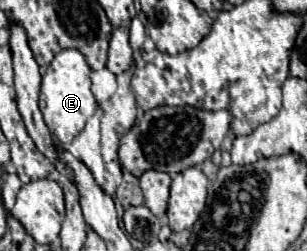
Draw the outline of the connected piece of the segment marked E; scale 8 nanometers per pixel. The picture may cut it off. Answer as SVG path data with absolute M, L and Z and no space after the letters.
M63 49L53 57L49 63L43 81L41 81L41 93L39 93L39 107L45 117L45 123L51 131L51 135L61 143L69 145L85 127L87 119L97 111L97 101L91 93L91 79L89 79L91 67L85 65L85 57L77 49Z

